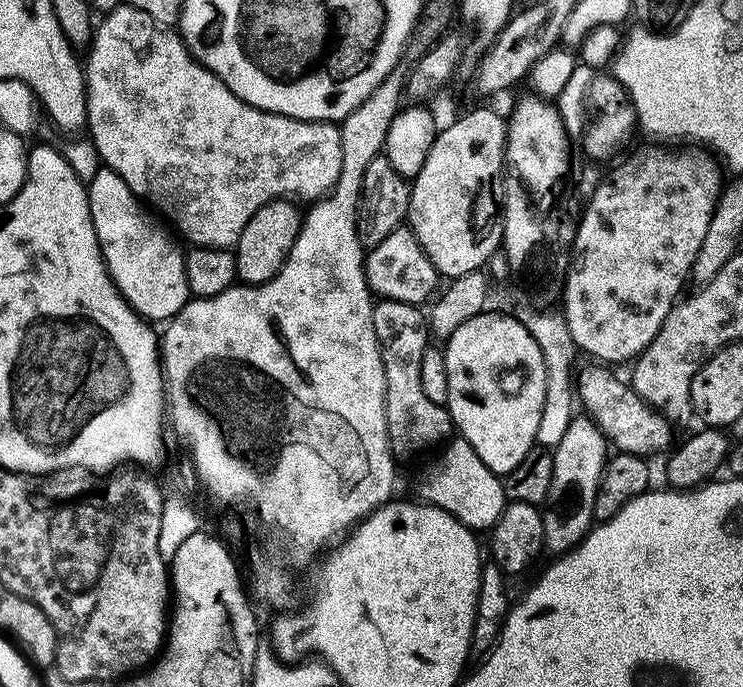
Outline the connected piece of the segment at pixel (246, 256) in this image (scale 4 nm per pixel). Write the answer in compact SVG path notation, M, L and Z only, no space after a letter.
M288 198L271 200L255 212L250 222L246 222L238 242L234 245L236 274L240 284L265 284L280 273L288 257L288 251L292 249L300 233L302 212L295 206L297 207Z

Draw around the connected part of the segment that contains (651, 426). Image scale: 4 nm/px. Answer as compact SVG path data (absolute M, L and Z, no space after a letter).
M593 364L581 370L576 376L576 396L584 406L583 411L604 432L609 443L619 452L634 453L636 456L649 457L650 453L666 449L672 440L671 423L642 399L625 381L618 380L611 369L600 364Z

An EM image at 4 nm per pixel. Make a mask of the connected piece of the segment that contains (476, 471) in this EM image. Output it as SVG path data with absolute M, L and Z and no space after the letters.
M462 438L449 441L442 451L444 452L438 462L425 472L420 484L419 497L425 503L446 510L457 522L465 524L467 528L492 529L508 503L501 477L490 470L482 458L475 453L474 448Z

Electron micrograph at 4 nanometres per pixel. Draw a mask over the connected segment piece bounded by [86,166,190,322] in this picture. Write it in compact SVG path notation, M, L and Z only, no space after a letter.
M98 168L86 187L100 252L116 288L126 297L128 304L150 322L166 322L179 315L188 303L190 293L185 274L186 256L182 248L174 246L171 231L162 220L160 222L152 216L154 214L145 203L112 168Z

